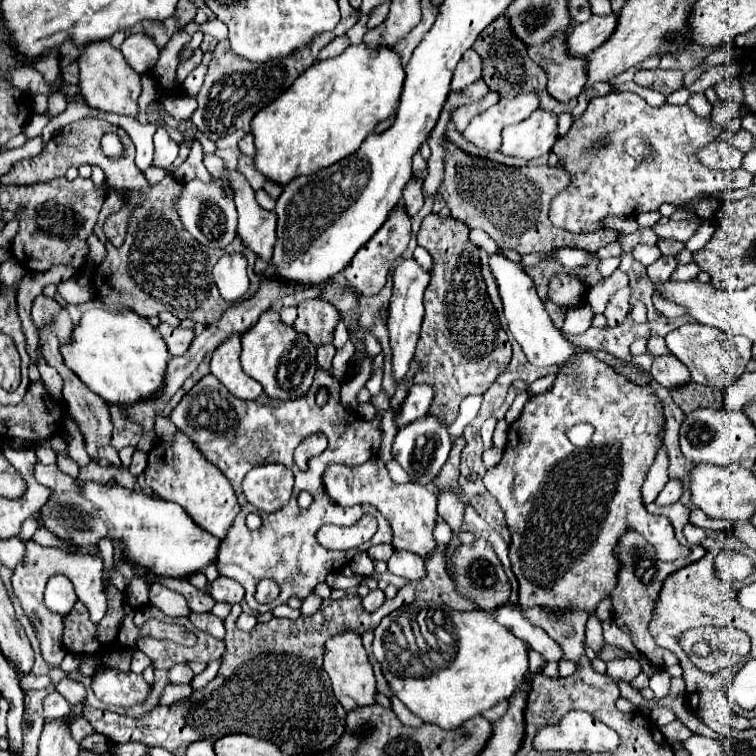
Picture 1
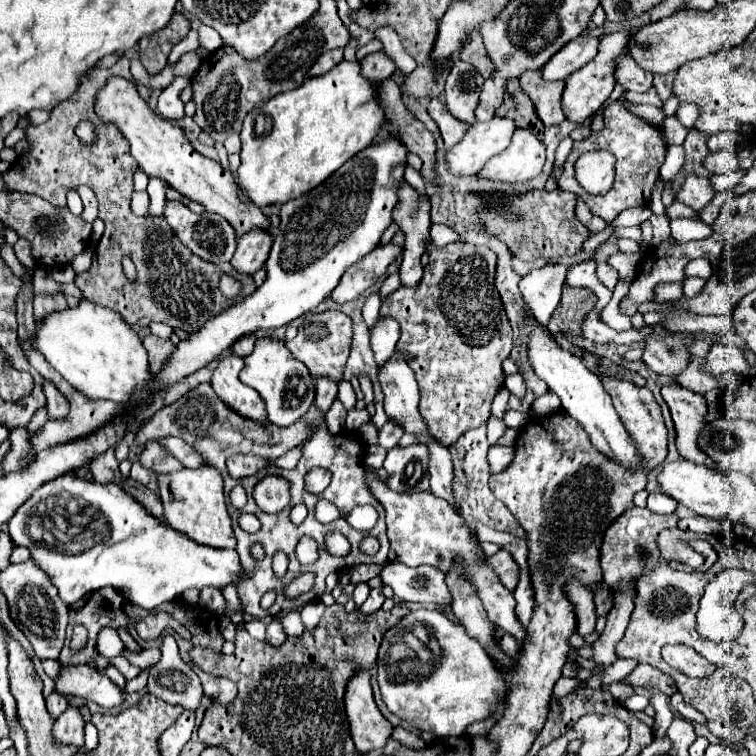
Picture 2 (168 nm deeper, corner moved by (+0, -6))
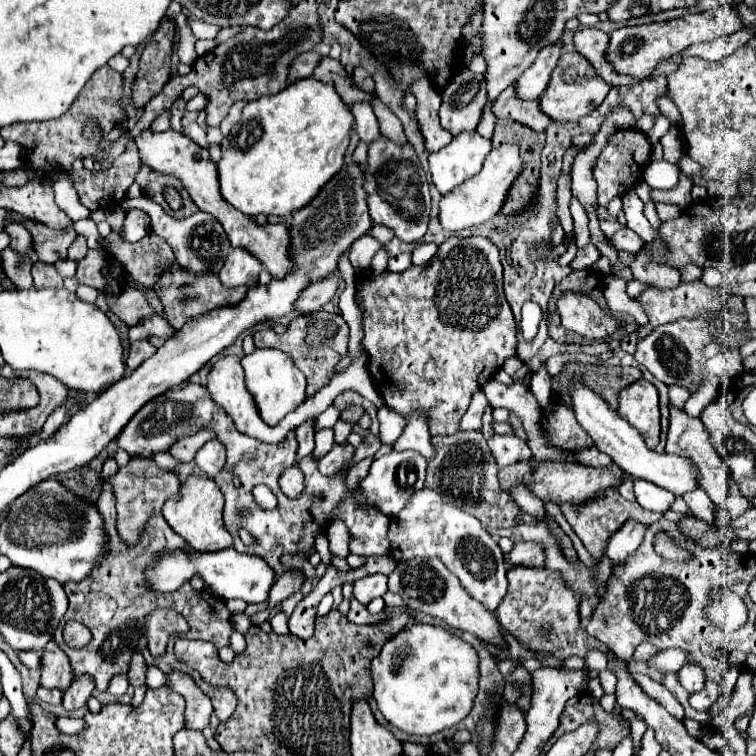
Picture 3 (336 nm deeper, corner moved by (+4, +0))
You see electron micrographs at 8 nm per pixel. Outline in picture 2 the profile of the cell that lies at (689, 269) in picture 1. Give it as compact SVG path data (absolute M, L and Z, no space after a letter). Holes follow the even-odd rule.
M675 282L675 284L659 284L655 286L655 294L653 294L653 302L671 302L671 300L677 300L683 296L683 290L681 290L681 282Z

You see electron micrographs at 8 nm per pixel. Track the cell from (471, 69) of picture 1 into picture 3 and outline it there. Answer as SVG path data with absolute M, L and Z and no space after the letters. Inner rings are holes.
M469 68L453 74L449 86L441 92L441 126L457 136L463 130L477 128L483 104L487 102L485 78Z

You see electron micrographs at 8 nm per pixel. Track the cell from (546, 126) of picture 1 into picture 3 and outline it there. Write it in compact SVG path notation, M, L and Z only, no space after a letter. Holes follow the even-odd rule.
M501 144L493 148L487 154L479 174L471 176L469 180L465 180L455 190L451 190L447 196L441 198L441 204L439 204L441 226L455 232L455 230L481 224L489 220L491 216L495 216L503 208L511 186L515 184L515 180L519 180L521 170L523 170L523 160L521 160L521 148L517 144Z

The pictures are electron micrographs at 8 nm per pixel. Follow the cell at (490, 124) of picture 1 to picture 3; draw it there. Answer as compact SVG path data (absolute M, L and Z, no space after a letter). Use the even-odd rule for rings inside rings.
M477 130L457 134L447 146L429 154L429 168L433 174L433 184L445 196L467 176L479 172L485 156L491 152L493 144L483 138Z

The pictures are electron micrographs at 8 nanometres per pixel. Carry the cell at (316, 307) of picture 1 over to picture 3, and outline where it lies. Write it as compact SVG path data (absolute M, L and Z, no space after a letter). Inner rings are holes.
M319 310L319 312L305 314L305 316L299 316L297 320L293 320L285 334L275 334L271 328L263 328L263 330L257 330L253 334L253 338L255 338L257 348L275 346L275 348L287 352L295 360L295 366L307 376L307 398L309 398L317 390L321 390L323 386L329 384L329 380L335 374L335 366L339 364L339 360L343 360L347 356L349 326L341 314Z

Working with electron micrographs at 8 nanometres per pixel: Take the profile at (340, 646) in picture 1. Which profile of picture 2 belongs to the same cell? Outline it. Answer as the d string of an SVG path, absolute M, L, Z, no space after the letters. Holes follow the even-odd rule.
M359 670L351 678L345 692L345 710L351 724L351 738L359 754L367 754L387 744L393 726L383 718L373 700L369 672Z

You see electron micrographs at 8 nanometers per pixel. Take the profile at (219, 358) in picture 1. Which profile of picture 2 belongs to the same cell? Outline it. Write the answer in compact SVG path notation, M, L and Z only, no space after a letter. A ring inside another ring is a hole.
M235 354L223 358L213 372L211 386L217 398L225 402L231 410L235 410L239 416L267 424L269 418L267 418L267 410L263 406L261 396L239 380L241 368L243 368L243 358Z

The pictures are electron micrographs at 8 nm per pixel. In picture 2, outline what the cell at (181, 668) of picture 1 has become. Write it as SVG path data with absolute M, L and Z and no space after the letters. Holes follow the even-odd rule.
M163 648L161 654L161 662L149 670L149 692L169 704L177 704L195 712L203 698L203 686L197 674L181 660L177 650Z

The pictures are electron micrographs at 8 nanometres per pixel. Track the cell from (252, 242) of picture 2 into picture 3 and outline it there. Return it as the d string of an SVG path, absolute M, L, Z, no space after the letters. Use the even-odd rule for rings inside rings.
M231 248L219 272L219 278L227 288L235 288L241 284L247 284L251 288L251 286L257 286L257 276L261 270L263 270L263 264L259 264L259 260L253 254L243 252L243 248Z

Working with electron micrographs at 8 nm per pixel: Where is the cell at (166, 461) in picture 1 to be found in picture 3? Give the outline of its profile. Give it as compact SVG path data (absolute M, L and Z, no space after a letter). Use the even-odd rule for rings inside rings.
M195 474L187 476L177 496L171 496L163 504L163 516L167 524L179 536L183 536L183 540L197 552L211 552L211 550L215 552L229 548L233 544L231 534L223 526L223 494L211 478L201 478Z

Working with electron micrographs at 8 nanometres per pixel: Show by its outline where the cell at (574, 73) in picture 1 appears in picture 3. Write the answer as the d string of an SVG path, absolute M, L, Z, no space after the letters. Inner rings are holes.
M511 84L507 90L499 94L499 98L493 104L493 112L495 116L503 116L527 124L535 132L543 132L551 124L551 118L541 110L539 100L519 98L519 94L515 92L515 84Z

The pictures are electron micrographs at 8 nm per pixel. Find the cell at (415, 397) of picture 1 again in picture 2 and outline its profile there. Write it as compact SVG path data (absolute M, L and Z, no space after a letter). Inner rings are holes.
M387 422L387 424L379 430L377 444L389 450L389 448L395 448L395 446L397 446L397 442L399 442L399 438L401 438L401 436L403 436L403 430L401 430L397 424Z

